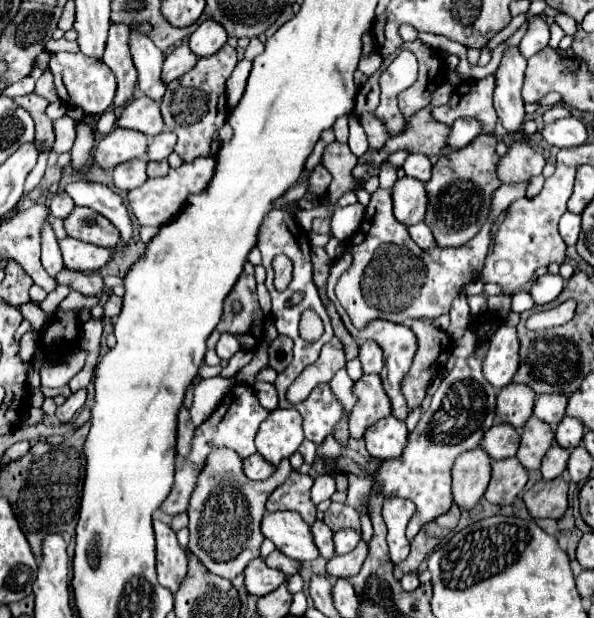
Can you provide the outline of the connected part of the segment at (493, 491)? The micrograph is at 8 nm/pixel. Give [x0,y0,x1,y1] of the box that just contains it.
[485,458,527,504]

